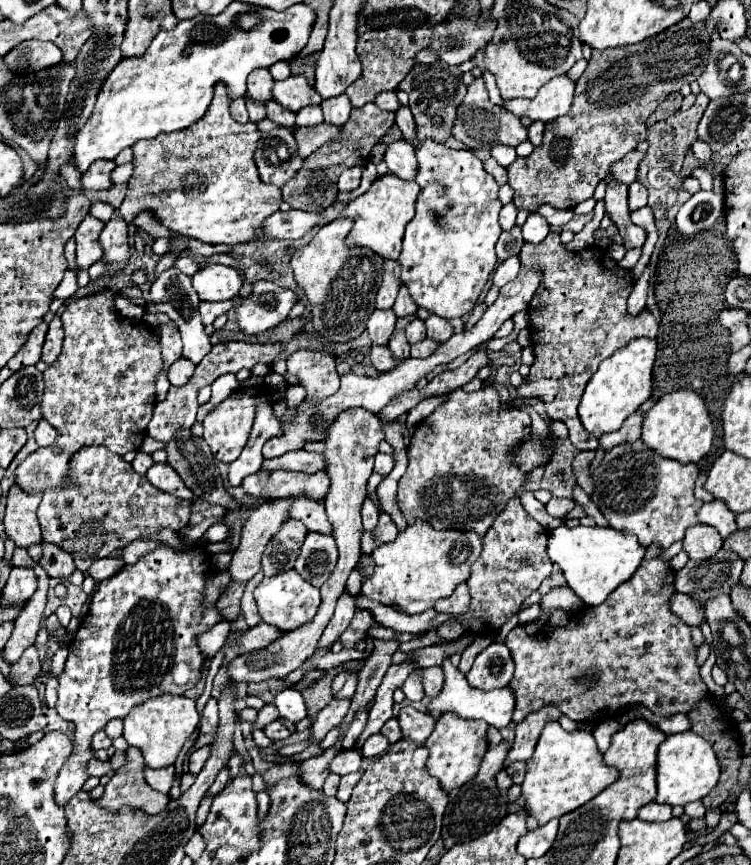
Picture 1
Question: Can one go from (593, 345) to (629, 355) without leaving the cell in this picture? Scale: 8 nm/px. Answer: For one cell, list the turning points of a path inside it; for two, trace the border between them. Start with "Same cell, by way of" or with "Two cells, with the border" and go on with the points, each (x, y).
Two cells, with the border (581, 399), (587, 383), (590, 381), (593, 373), (597, 371), (603, 359), (610, 357), (615, 351), (625, 347), (634, 338), (646, 337), (656, 339)

